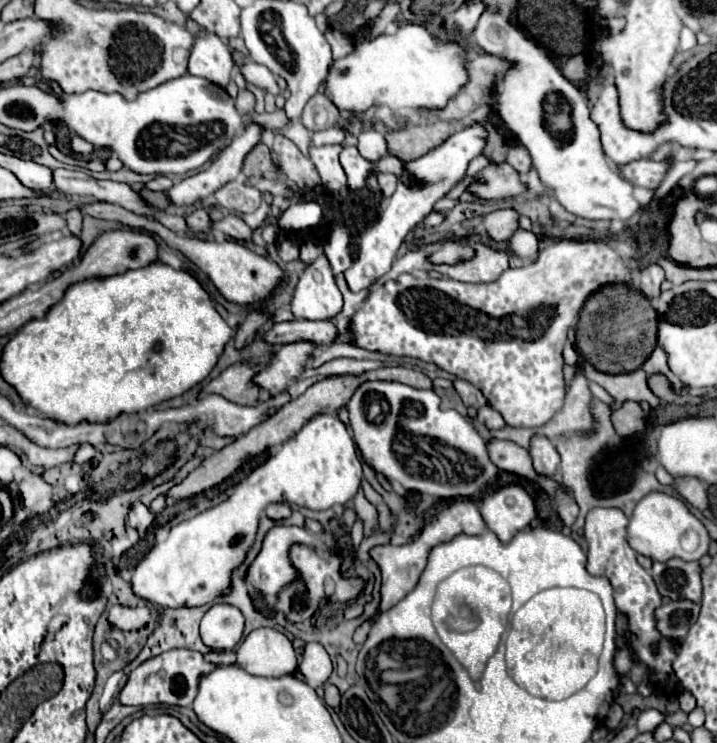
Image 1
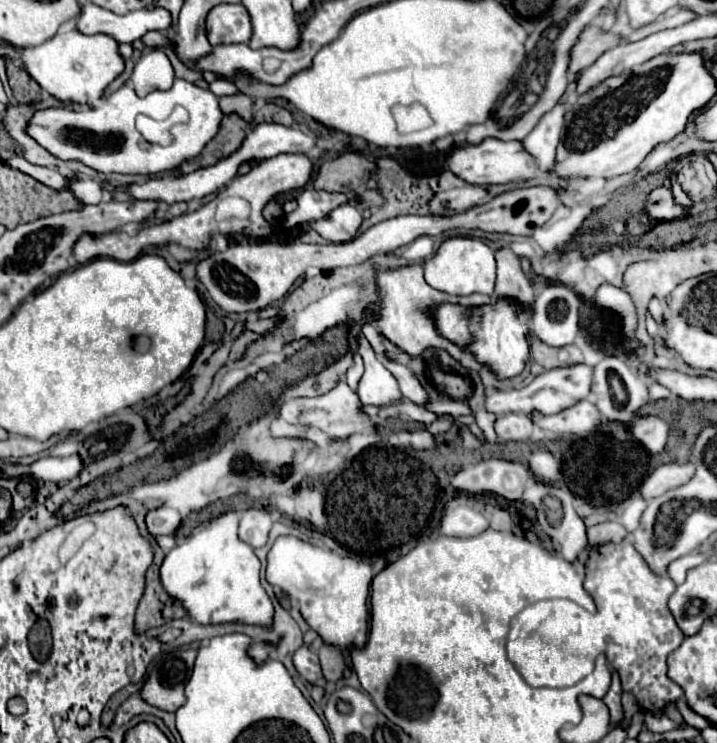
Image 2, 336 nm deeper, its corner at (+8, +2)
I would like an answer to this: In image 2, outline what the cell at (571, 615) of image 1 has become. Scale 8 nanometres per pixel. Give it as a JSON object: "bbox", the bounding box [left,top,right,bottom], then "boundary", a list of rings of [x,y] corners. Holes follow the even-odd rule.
{"bbox":[506,540,684,712],"boundary":[[[622,540],[590,550],[583,585],[593,598],[596,612],[588,612],[572,600],[554,598],[526,606],[510,620],[506,652],[524,682],[534,688],[570,688],[596,670],[602,656],[598,654],[603,652],[618,670],[624,692],[632,692],[642,710],[660,712],[666,704],[676,702],[682,688],[666,676],[666,656],[684,638],[666,606],[676,584],[668,576],[652,574],[634,546]]]}

